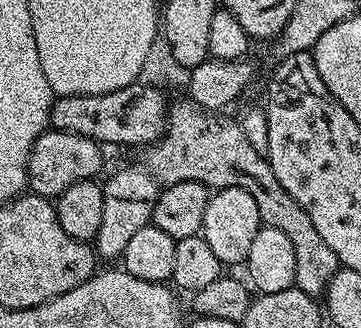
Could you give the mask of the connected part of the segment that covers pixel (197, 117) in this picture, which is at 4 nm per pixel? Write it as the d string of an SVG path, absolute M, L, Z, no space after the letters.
M183 99L171 106L166 131L160 141L145 146L141 164L153 175L159 186L175 185L195 181L211 191L240 187L240 191L248 191L252 199L256 199L256 207L260 207L260 219L263 225L276 227L276 231L284 231L292 242L292 251L296 251L296 279L294 288L304 291L309 297L318 299L325 294L332 275L340 267L336 251L324 243L320 231L312 224L312 219L280 187L280 179L272 171L265 153L256 151L252 143L248 143L248 135L244 135L241 124L237 120L221 121L221 116L205 109L199 109L193 101Z

